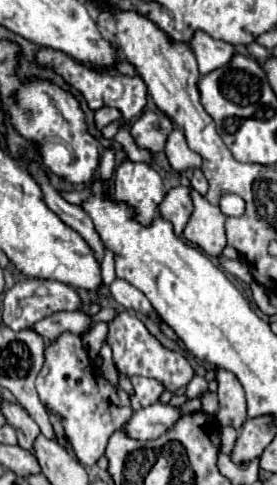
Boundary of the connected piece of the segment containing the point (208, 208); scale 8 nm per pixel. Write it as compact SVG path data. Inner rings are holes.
M192 191L194 201L194 213L184 229L186 241L192 245L198 245L206 255L220 257L222 249L226 247L226 233L224 233L224 221L218 205L210 205L202 195Z

